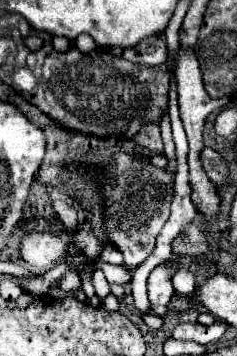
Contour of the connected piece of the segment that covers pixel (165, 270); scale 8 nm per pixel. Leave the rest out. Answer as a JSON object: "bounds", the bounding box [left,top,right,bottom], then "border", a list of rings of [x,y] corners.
{"bounds":[147,260,175,306],"border":[[[175,260],[163,262],[149,274],[147,292],[149,292],[149,300],[153,306],[167,306],[171,302],[171,296],[175,294],[173,286],[171,286],[171,276],[175,272],[173,264],[175,264]]]}

